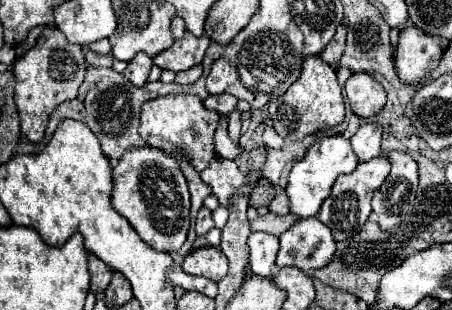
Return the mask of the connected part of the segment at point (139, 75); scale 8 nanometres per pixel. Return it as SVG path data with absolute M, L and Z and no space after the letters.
M138 52L130 62L128 68L124 70L124 76L134 84L134 86L142 86L148 80L148 72L152 68L152 58L144 56L144 52Z

